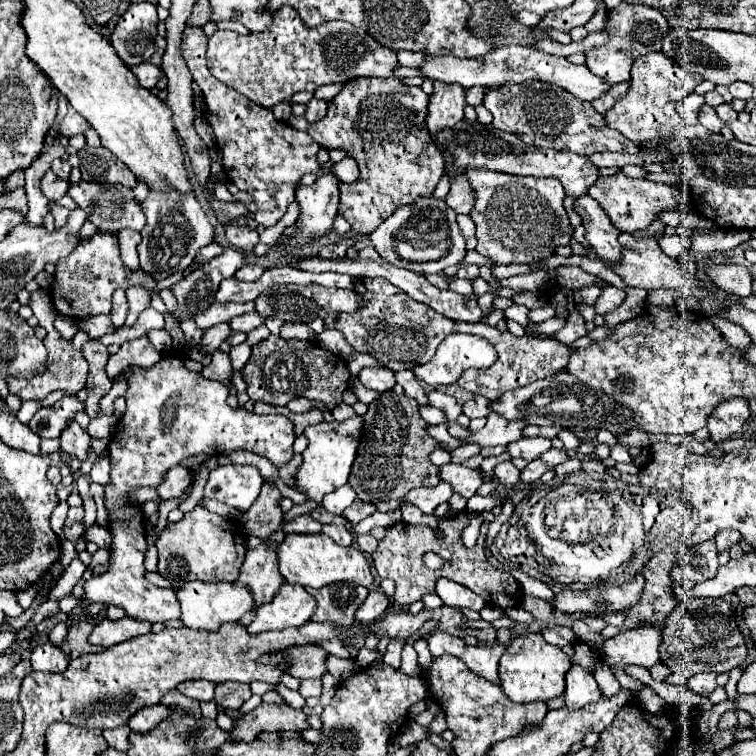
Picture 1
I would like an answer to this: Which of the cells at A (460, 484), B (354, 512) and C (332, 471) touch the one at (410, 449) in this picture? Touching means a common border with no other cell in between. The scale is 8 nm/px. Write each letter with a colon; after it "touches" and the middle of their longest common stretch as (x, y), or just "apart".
A: touches (439, 474)
B: touches (366, 501)
C: touches (357, 449)

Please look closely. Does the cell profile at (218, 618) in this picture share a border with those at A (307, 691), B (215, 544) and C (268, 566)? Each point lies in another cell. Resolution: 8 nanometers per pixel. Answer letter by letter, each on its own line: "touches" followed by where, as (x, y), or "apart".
A: apart
B: touches (206, 581)
C: touches (249, 590)

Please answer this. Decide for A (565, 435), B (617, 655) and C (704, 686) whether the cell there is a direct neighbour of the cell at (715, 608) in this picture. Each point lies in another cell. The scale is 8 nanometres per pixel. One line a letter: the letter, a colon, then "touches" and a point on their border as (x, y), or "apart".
A: apart
B: touches (659, 645)
C: touches (703, 673)

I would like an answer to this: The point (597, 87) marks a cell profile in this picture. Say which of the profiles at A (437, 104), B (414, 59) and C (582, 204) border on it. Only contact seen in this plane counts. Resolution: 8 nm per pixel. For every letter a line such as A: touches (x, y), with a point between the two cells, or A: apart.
A: touches (451, 83)
B: touches (421, 61)
C: apart

